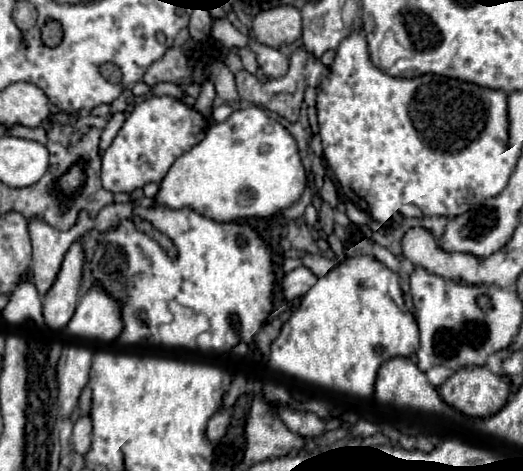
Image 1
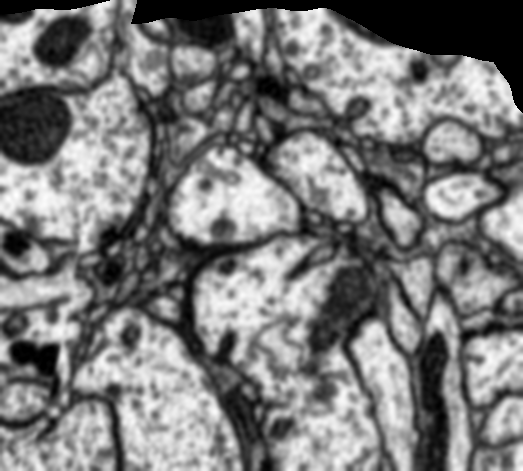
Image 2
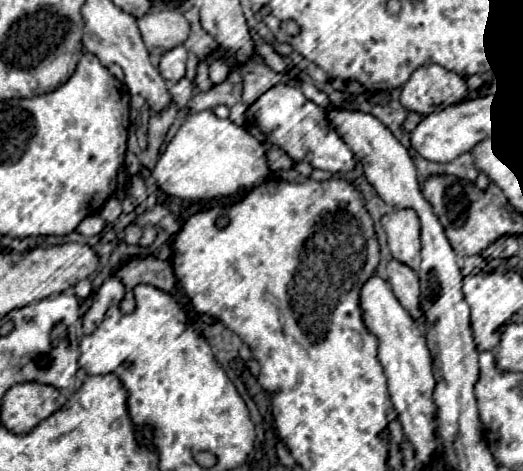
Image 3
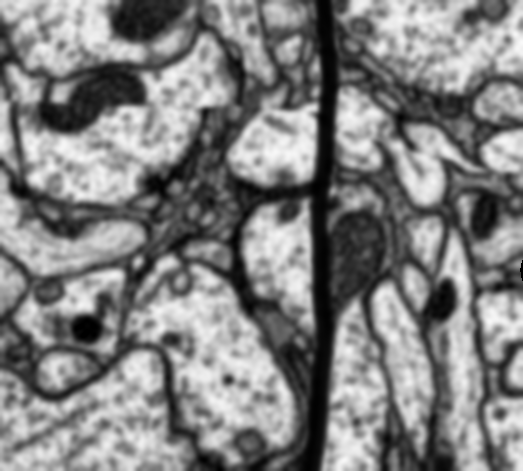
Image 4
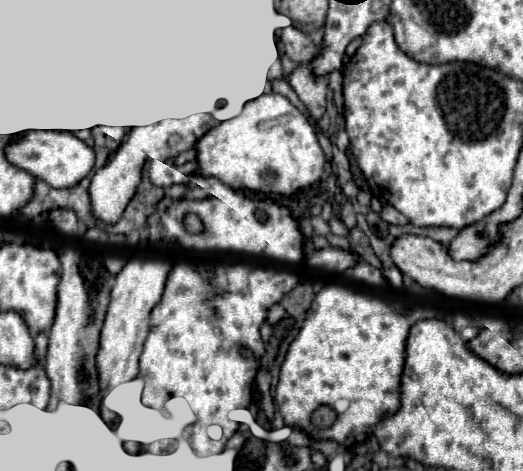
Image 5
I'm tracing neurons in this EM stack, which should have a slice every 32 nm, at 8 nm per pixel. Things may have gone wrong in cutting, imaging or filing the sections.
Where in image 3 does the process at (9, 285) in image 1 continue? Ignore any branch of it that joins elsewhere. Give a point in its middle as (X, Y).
(472, 220)

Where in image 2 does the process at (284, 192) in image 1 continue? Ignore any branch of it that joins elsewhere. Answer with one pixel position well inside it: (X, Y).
(226, 200)

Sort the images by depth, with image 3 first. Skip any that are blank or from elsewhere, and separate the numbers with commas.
3, 4, 5, 2, 1

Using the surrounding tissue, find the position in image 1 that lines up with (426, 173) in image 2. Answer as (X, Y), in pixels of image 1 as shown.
(43, 137)

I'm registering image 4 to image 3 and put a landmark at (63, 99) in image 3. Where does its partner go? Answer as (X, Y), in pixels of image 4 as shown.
(174, 74)

